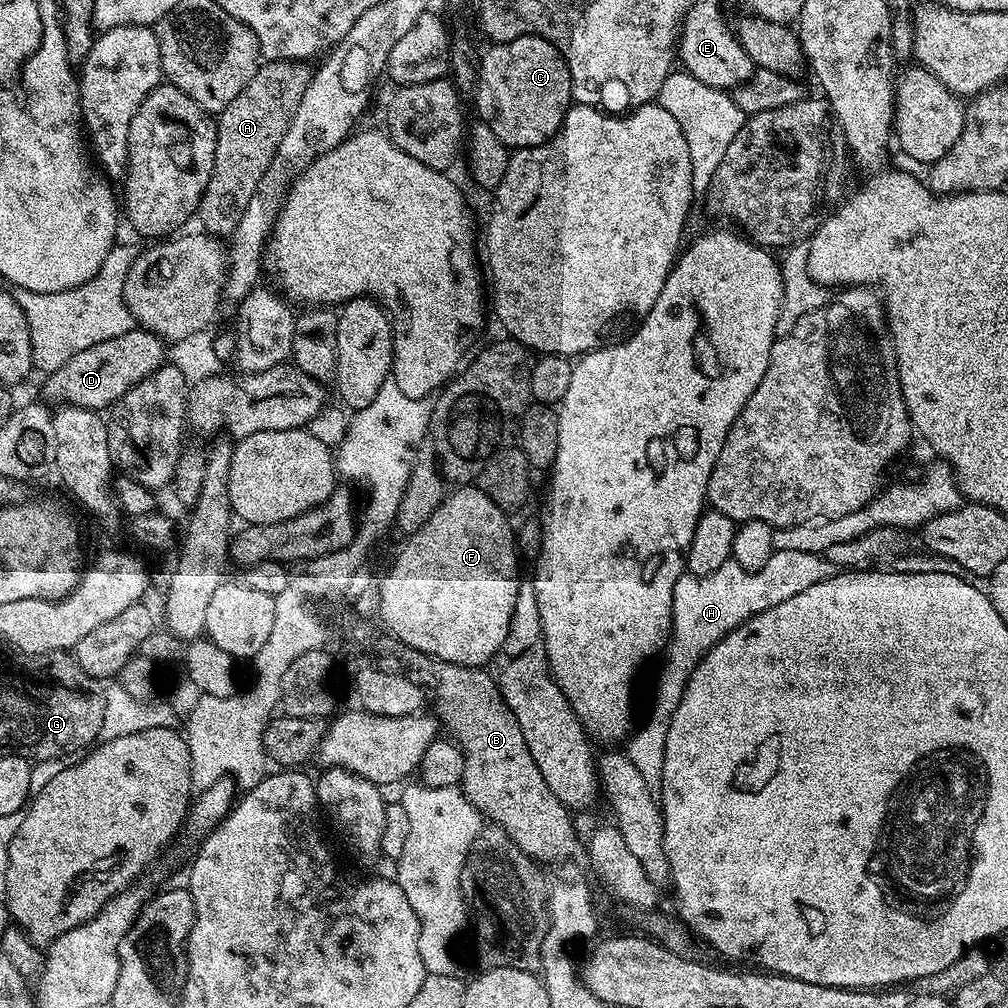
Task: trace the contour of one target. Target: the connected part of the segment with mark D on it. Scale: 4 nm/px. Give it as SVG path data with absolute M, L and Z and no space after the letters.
M133 326L126 334L118 334L118 338L106 338L106 342L98 342L94 346L86 346L86 350L78 350L74 358L70 358L61 368L47 373L44 384L45 401L60 406L73 404L79 408L108 410L116 401L126 394L142 378L154 374L166 363L166 344L153 332L139 326Z

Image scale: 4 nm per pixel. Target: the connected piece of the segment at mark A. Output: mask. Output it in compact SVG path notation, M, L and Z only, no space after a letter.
M265 61L242 93L217 115L214 170L196 215L207 234L226 238L235 230L261 178L274 160L312 73L313 69L305 61Z

